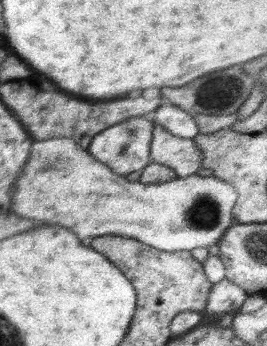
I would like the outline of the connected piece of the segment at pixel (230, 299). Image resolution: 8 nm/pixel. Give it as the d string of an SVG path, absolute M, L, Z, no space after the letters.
M223 278L211 287L203 313L205 312L205 315L209 317L219 317L223 314L234 315L248 296L242 287Z

